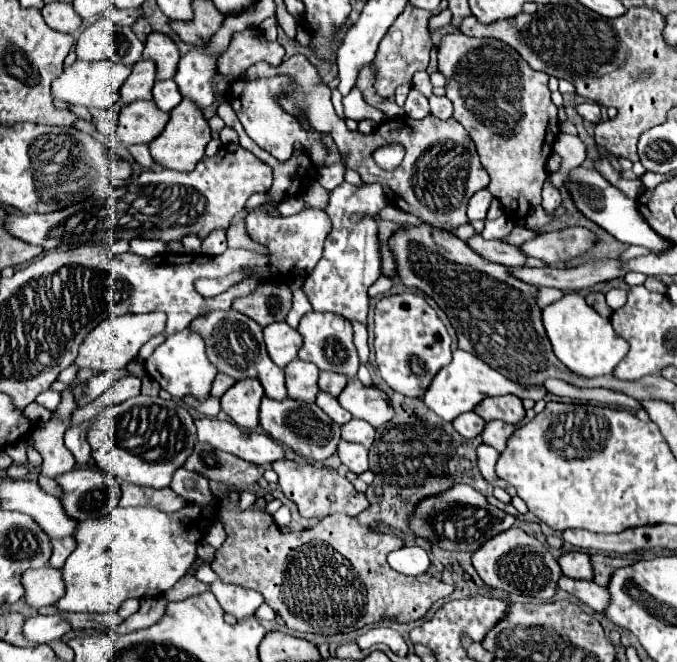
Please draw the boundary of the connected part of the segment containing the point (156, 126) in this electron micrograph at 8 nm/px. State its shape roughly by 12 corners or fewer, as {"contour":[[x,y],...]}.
{"contour":[[152,101],[122,107],[116,133],[126,145],[150,143],[170,115]]}

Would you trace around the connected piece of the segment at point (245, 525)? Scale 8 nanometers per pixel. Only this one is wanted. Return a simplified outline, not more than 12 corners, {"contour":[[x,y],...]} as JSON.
{"contour":[[222,509],[212,569],[278,623],[336,635],[422,619],[452,593],[386,563],[348,515],[282,533]]}

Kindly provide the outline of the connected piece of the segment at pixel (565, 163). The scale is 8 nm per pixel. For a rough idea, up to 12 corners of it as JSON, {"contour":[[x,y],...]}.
{"contour":[[560,133],[554,153],[562,157],[552,181],[566,179],[586,159],[586,147],[576,135]]}

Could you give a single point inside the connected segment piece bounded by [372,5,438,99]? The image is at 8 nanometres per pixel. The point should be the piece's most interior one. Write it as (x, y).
(404, 50)

